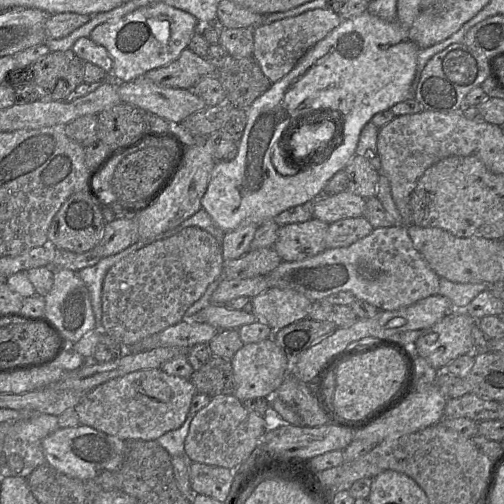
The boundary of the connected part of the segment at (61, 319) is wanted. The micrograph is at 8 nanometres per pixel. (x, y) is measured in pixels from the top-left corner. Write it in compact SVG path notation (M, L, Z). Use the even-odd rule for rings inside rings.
M53 269L53 279L50 291L44 295L44 316L54 324L67 344L75 343L95 329L89 291L78 273L69 269Z

